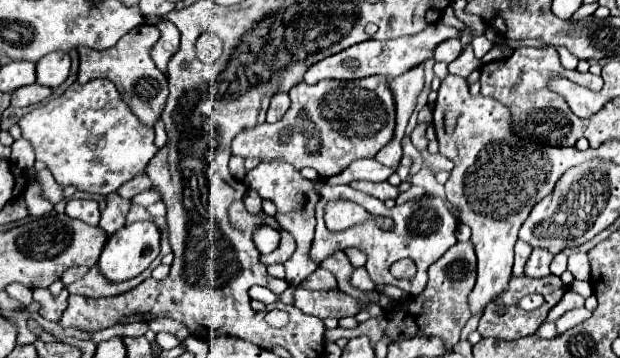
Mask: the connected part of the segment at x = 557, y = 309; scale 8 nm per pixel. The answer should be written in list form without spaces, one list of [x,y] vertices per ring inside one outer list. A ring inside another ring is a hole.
[[[567,289],[565,291],[565,295],[563,295],[563,299],[549,311],[549,315],[547,315],[547,321],[557,321],[565,311],[569,311],[569,309],[575,309],[575,307],[583,307],[583,303],[585,303],[585,299],[581,297],[581,295],[577,295],[575,291],[571,291],[571,289]]]

